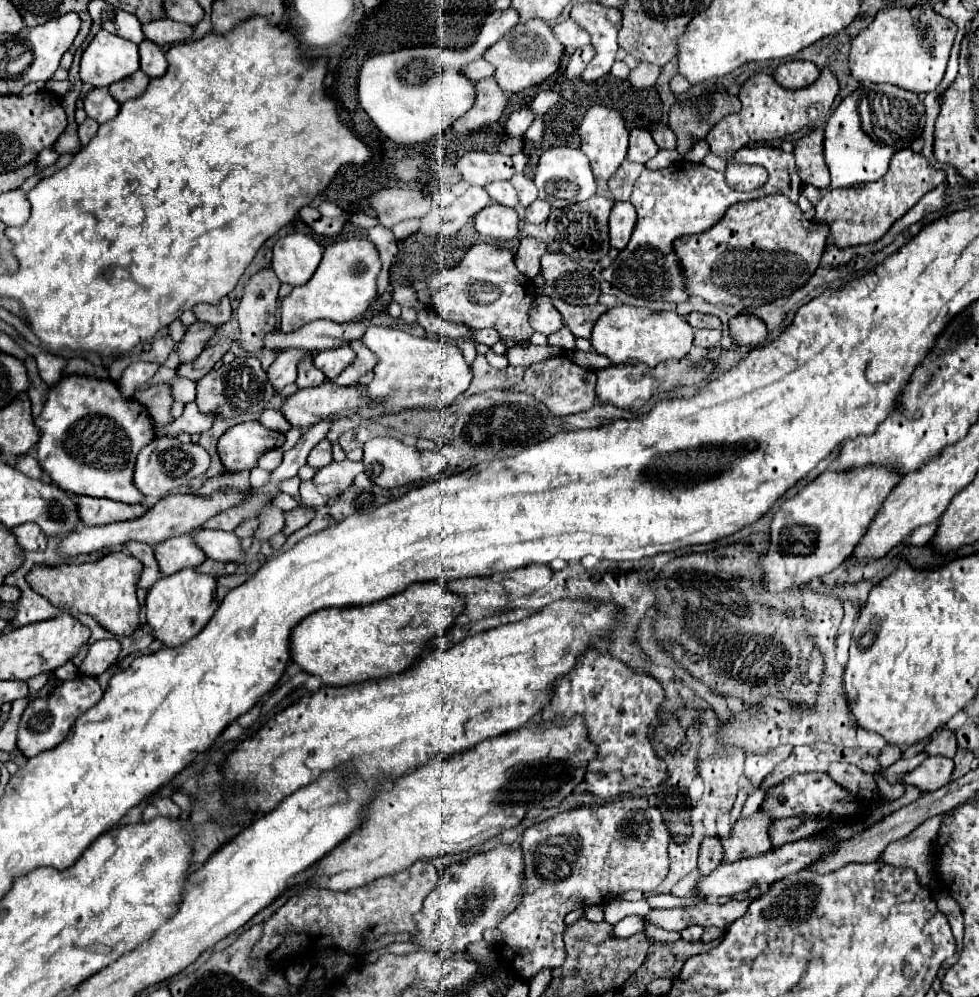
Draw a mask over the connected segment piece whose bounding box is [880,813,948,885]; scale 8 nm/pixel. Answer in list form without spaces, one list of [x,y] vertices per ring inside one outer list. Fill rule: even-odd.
[[[948,813],[936,815],[934,819],[928,819],[922,823],[916,831],[912,831],[906,839],[898,839],[890,843],[884,853],[880,855],[880,861],[894,865],[894,867],[910,867],[918,873],[918,879],[922,885],[930,883],[932,877],[932,849],[938,837],[938,827],[942,825],[944,817]]]

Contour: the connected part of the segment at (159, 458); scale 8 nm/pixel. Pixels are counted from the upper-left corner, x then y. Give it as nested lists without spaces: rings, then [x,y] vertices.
[[[170,437],[152,439],[138,453],[138,459],[134,465],[134,485],[138,487],[138,491],[142,491],[144,497],[158,501],[164,495],[168,495],[172,489],[186,485],[190,479],[202,475],[208,469],[208,465],[210,465],[210,455],[196,443],[184,445],[178,439],[170,439]]]

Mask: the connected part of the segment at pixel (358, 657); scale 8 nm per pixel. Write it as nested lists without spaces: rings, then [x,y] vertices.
[[[432,581],[412,583],[406,591],[370,605],[348,607],[348,609],[322,609],[302,619],[292,629],[290,635],[290,659],[296,665],[300,665],[304,673],[320,677],[324,685],[342,687],[350,683],[362,683],[366,679],[390,677],[408,669],[424,649],[426,641],[430,641],[438,631],[450,627],[460,613],[462,613],[462,599],[452,591],[448,591],[446,585]]]

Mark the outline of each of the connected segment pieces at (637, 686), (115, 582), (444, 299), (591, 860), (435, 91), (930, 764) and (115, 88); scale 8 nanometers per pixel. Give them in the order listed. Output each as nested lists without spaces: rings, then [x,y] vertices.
[[[588,651],[566,679],[560,679],[552,703],[542,711],[542,721],[560,723],[574,715],[584,715],[590,741],[598,745],[598,755],[588,763],[588,791],[604,799],[628,793],[638,785],[656,787],[666,777],[666,763],[656,757],[646,735],[646,725],[656,717],[664,689],[648,675],[634,673],[622,661],[600,651]]]
[[[110,553],[110,555],[104,555],[102,559],[94,561],[94,563],[82,563],[82,565],[60,565],[60,567],[34,567],[26,579],[30,583],[30,587],[46,597],[54,607],[58,609],[64,609],[64,611],[70,611],[70,605],[74,605],[76,611],[80,613],[86,613],[86,615],[92,615],[106,631],[110,631],[112,635],[132,635],[138,627],[140,627],[140,603],[136,599],[136,585],[138,585],[138,579],[142,575],[142,563],[132,557],[132,555],[126,555],[126,553]]]
[[[478,243],[470,247],[468,255],[452,269],[436,271],[428,279],[430,309],[442,319],[462,323],[470,329],[496,329],[508,349],[530,341],[534,329],[528,323],[530,303],[536,299],[534,281],[522,275],[514,263],[514,255],[498,245]]]
[[[622,795],[620,801],[606,805],[584,805],[578,807],[578,811],[564,811],[552,819],[528,827],[520,843],[524,849],[526,865],[526,893],[522,903],[498,925],[498,929],[506,935],[502,947],[498,947],[504,965],[528,981],[544,967],[560,967],[566,957],[562,941],[564,917],[574,909],[602,905],[610,897],[630,889],[644,893],[654,891],[668,875],[668,843],[670,833],[664,825],[660,809],[650,805],[650,801],[640,795]]]
[[[514,9],[492,11],[476,41],[470,47],[448,51],[444,47],[414,47],[392,53],[380,53],[364,61],[358,77],[358,101],[372,123],[394,143],[414,145],[422,143],[440,131],[452,127],[456,119],[466,115],[476,99],[476,85],[462,73],[462,67],[480,59],[510,27],[518,23]]]
[[[928,757],[912,773],[906,773],[902,783],[914,785],[926,793],[936,791],[952,781],[954,761],[948,757]]]
[[[136,71],[134,75],[122,79],[122,81],[116,81],[112,83],[108,89],[110,89],[110,95],[118,101],[118,103],[124,103],[124,101],[130,101],[130,99],[136,99],[140,95],[144,95],[146,87],[148,87],[148,77],[142,73],[142,71]]]

